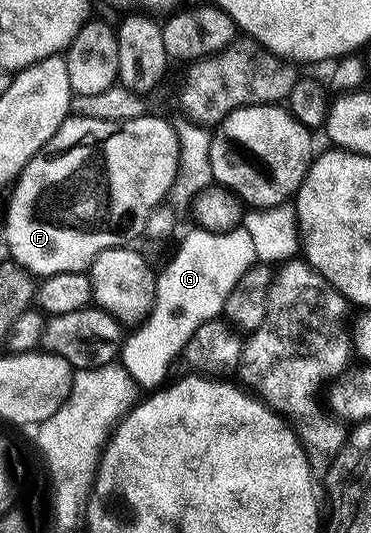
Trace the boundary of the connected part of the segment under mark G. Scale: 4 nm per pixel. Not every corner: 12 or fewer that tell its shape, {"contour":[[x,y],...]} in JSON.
{"contour":[[200,227],[157,273],[119,363],[166,384],[187,339],[222,316],[258,260],[245,228]]}

